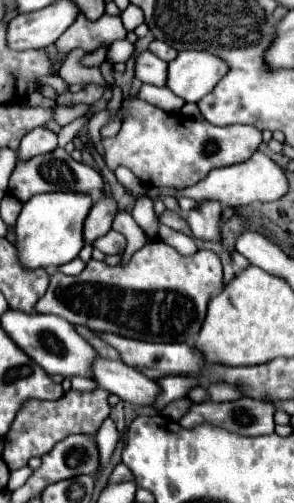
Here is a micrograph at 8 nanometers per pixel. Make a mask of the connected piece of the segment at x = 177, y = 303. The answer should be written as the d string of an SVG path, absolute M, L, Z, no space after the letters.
M153 240L127 264L109 266L91 258L79 276L55 272L35 312L61 316L69 324L81 324L93 332L113 332L145 342L193 342L207 316L209 300L221 290L223 272L215 252L199 250L183 256L163 240Z

